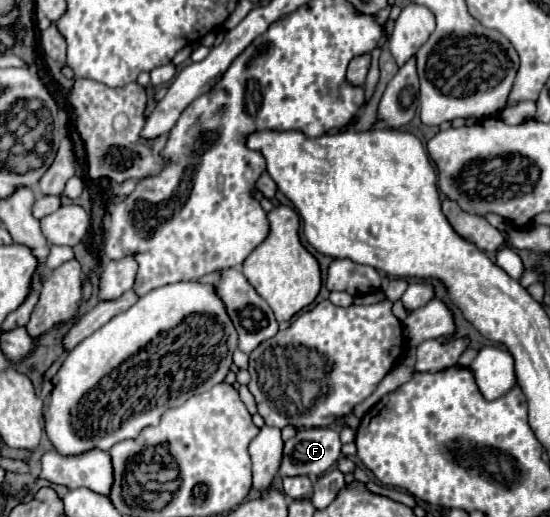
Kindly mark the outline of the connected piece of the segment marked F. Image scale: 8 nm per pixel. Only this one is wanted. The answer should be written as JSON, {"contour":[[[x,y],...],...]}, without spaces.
{"contour":[[[331,428],[299,430],[285,442],[279,476],[319,478],[337,464],[341,456],[339,434]]]}

